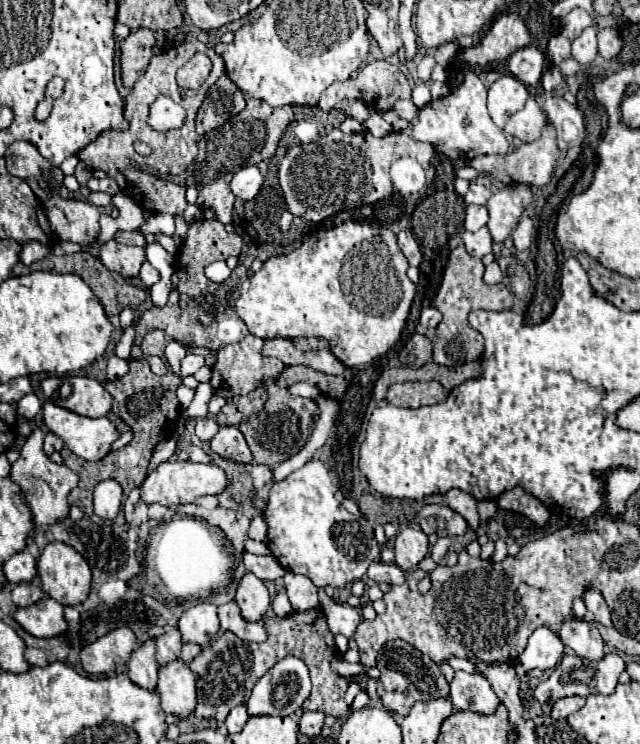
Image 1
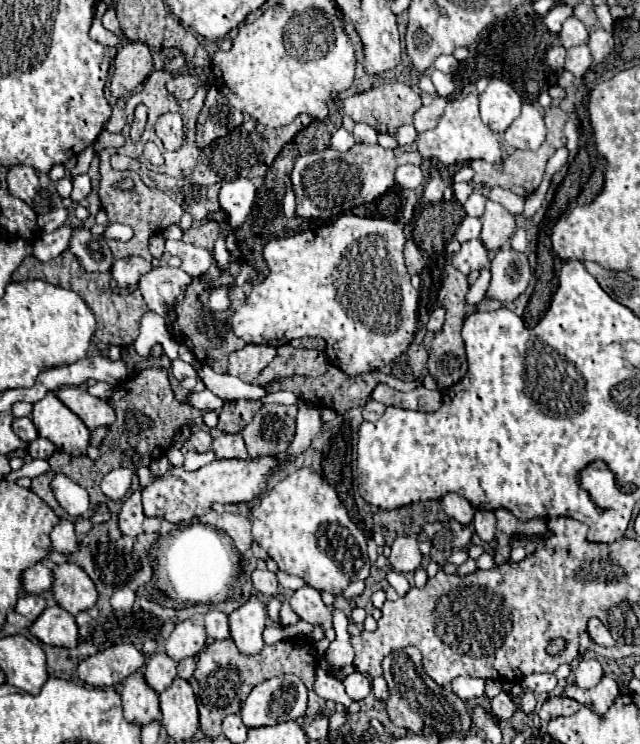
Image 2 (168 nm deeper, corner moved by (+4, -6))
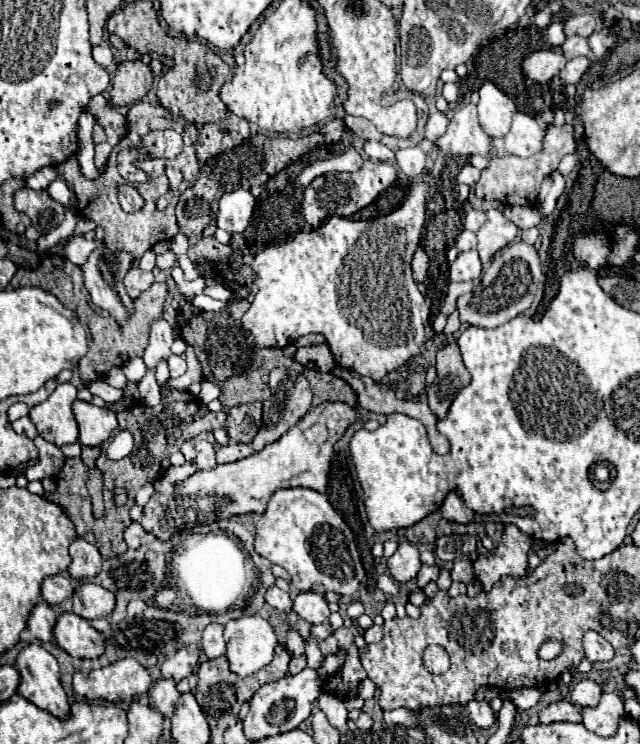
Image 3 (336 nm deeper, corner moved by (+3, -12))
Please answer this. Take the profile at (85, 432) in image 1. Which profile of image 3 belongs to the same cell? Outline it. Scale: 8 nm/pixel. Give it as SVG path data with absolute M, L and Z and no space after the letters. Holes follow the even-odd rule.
M65 382L45 402L31 408L29 418L37 426L37 432L39 436L43 436L43 440L59 448L65 444L75 444L79 440L77 420L71 412L71 404L75 398L77 388Z

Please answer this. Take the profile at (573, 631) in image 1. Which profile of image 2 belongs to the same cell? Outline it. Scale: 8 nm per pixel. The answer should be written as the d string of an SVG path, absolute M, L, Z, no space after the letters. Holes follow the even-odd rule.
M582 658L574 672L574 682L578 688L594 688L604 676L602 666L592 658Z

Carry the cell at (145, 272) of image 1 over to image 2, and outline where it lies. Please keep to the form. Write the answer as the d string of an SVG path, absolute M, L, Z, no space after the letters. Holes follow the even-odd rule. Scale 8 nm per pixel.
M158 266L140 278L140 292L150 312L166 316L170 306L176 302L183 286L192 278L179 267Z

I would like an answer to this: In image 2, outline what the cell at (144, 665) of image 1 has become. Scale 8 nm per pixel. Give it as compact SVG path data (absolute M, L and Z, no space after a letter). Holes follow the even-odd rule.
M140 672L130 674L130 678L124 680L122 706L124 706L124 720L136 726L158 722L162 716L158 694L146 684Z

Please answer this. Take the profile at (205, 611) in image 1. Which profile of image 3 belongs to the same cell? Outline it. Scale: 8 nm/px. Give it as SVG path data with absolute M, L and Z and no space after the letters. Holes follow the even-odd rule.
M187 646L179 648L171 658L165 658L161 664L161 676L175 678L177 682L193 672L193 668L199 662L199 652L189 652Z

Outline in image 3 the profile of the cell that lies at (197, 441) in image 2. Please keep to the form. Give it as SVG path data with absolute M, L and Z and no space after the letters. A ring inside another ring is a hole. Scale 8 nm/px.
M197 440L195 450L197 450L195 464L199 468L213 468L215 466L215 446L209 440Z

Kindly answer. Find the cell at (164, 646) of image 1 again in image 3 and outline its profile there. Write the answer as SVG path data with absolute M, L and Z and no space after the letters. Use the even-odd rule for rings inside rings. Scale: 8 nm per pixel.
M159 678L155 680L155 684L149 690L151 696L151 704L163 714L163 716L171 716L175 710L175 702L179 700L179 692L175 688L175 680L167 680L167 678Z

